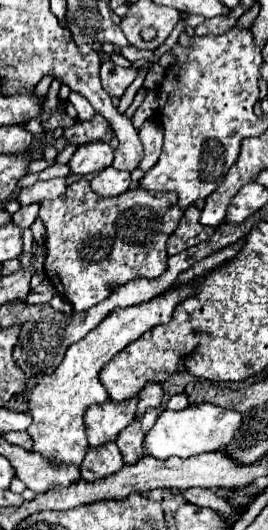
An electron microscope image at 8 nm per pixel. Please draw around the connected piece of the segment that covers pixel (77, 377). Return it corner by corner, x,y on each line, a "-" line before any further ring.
205,274
199,278
193,278
187,284
171,286
169,290
165,290
163,294
159,294
147,302
127,306
127,308
115,308
115,312
111,312
83,340
69,346
63,362
53,372
53,376
45,376
43,382
39,386
35,386
29,394
29,414
33,416
33,424
31,424
31,428
27,428
27,432
31,434
31,438
35,442
33,444
35,452
41,452
45,458
55,458
57,462
69,462
69,464
77,464
77,466
83,462
83,458
89,450
83,416
91,404
109,402
109,394
99,380
101,370
125,346
129,346
131,342
141,338
143,332
147,332
149,328
153,328
157,324
169,322
175,306
181,304
183,300
191,298
195,294
197,284
203,278
205,278

